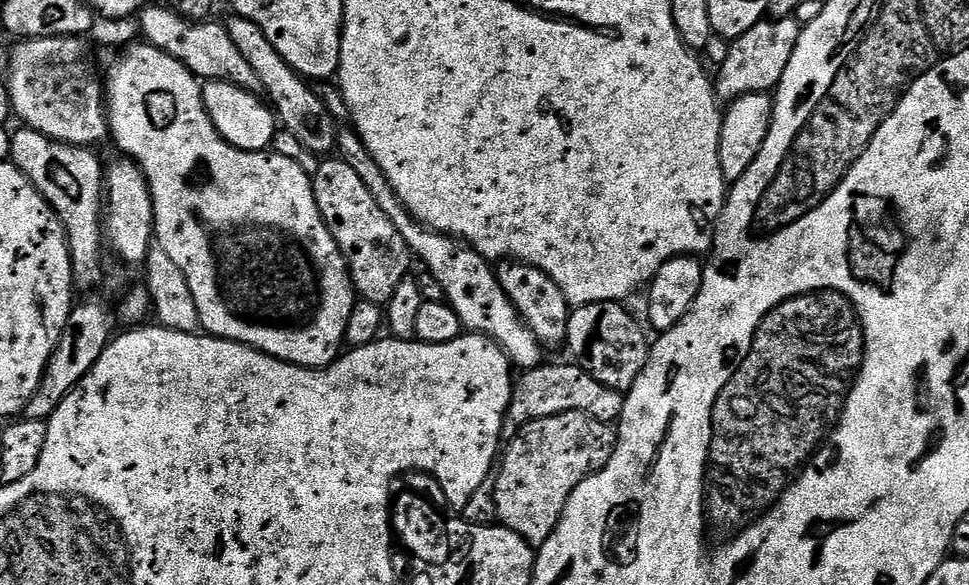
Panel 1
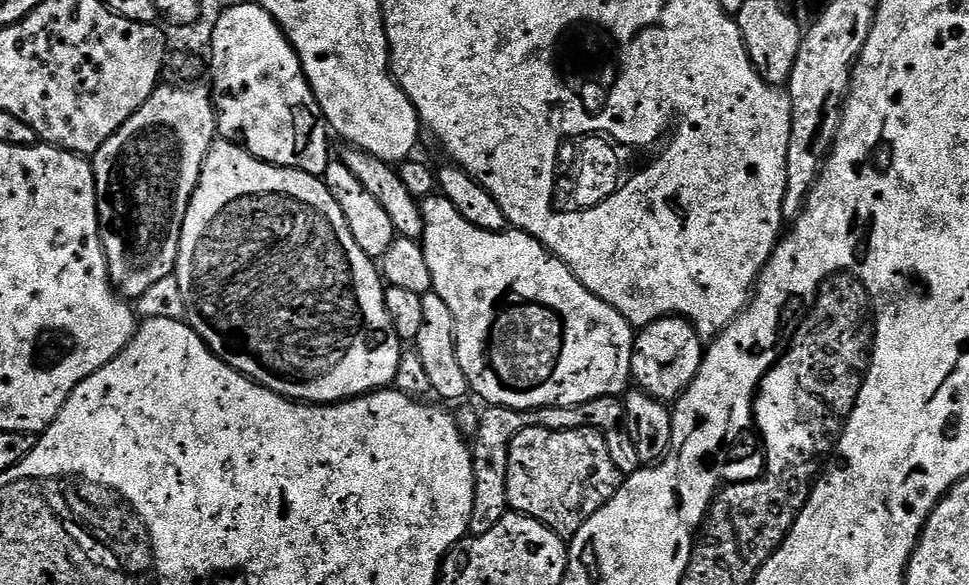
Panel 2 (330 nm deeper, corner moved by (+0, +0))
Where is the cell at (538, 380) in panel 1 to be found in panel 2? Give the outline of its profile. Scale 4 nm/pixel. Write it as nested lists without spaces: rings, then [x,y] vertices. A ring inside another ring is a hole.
[[[603,396],[578,406],[534,408],[531,412],[523,412],[513,408],[485,407],[480,418],[480,433],[476,440],[480,441],[474,444],[474,455],[472,457],[475,484],[472,489],[472,516],[466,521],[467,531],[472,536],[481,536],[490,530],[494,530],[494,526],[498,526],[498,522],[502,522],[502,518],[510,510],[508,491],[506,490],[510,442],[519,432],[527,428],[549,428],[550,430],[592,428],[595,432],[600,432],[604,436],[606,446],[616,463],[616,469],[621,474],[630,477],[642,467],[638,450],[635,449],[634,442],[625,428],[624,400],[621,397]]]

